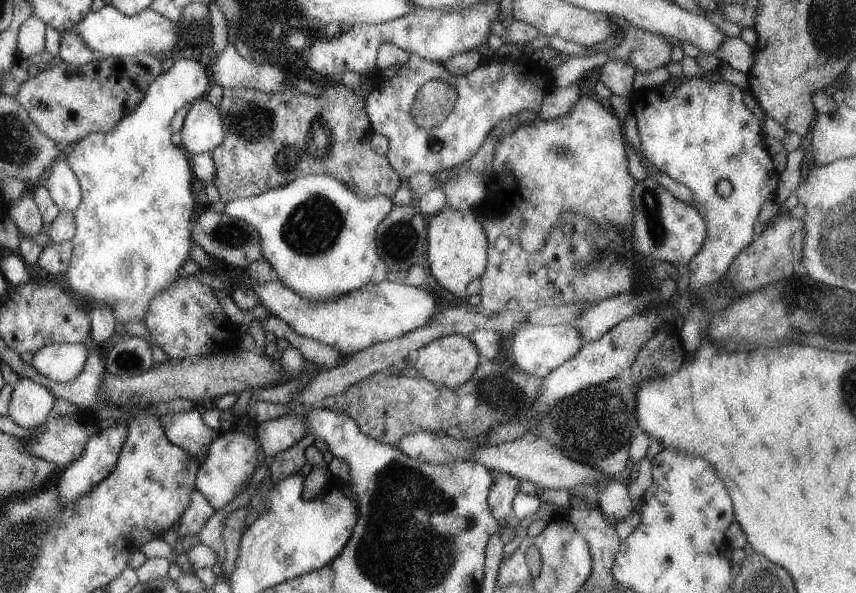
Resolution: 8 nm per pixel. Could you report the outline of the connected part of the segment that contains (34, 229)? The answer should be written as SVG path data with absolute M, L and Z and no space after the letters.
M30 188L14 200L14 204L12 208L8 209L7 214L26 236L40 233L44 224L38 205L32 198Z

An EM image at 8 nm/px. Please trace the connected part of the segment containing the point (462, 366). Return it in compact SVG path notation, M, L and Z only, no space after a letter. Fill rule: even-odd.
M446 335L432 342L425 344L419 348L413 355L414 366L422 374L437 387L448 387L451 389L458 388L460 385L466 384L467 380L474 374L476 368L479 367L479 352L471 339L464 335Z

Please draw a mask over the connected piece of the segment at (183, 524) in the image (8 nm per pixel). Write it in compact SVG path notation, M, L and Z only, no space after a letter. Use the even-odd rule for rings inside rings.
M198 490L192 495L190 504L181 516L180 524L176 527L180 538L198 534L215 511L215 508Z

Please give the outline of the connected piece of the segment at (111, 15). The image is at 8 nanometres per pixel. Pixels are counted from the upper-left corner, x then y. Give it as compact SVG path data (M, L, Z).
M112 5L102 7L96 12L91 10L86 13L82 20L73 24L70 30L83 40L83 43L93 51L102 52L104 56L134 56L140 53L151 55L167 54L178 49L178 43L183 42L183 37L178 28L178 22L172 22L156 11L148 8L132 16L122 14Z

